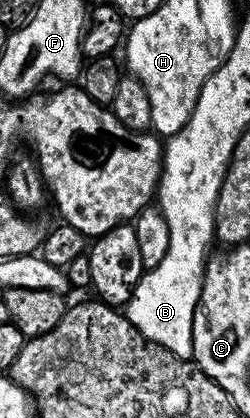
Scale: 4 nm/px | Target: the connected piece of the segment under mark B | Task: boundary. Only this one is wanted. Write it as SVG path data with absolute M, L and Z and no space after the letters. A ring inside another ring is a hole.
M175 235L175 241L170 241L163 261L154 269L145 269L137 281L137 285L132 289L132 293L124 306L125 318L138 329L149 341L154 341L157 345L162 345L169 353L174 353L179 358L189 359L193 356L193 320L195 319L195 307L203 301L201 291L206 288L207 276L207 255L201 249L199 243L195 241L181 241L183 237ZM187 257L195 257L193 267L187 267Z

